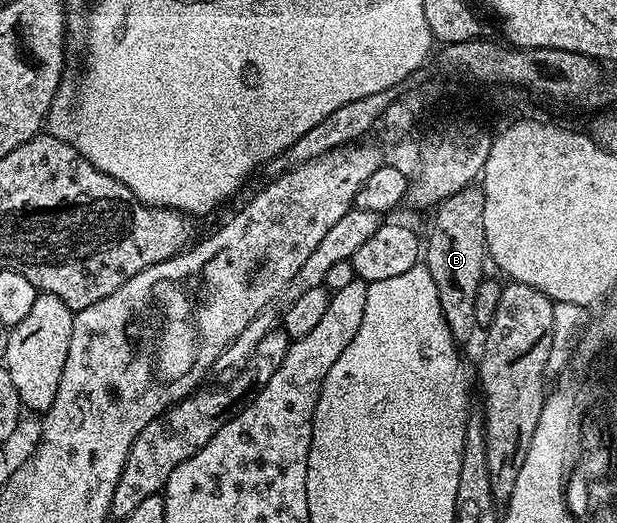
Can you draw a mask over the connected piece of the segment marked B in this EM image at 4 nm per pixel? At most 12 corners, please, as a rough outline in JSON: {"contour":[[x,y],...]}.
{"contour":[[484,193],[433,208],[424,266],[455,343],[481,348]]}

